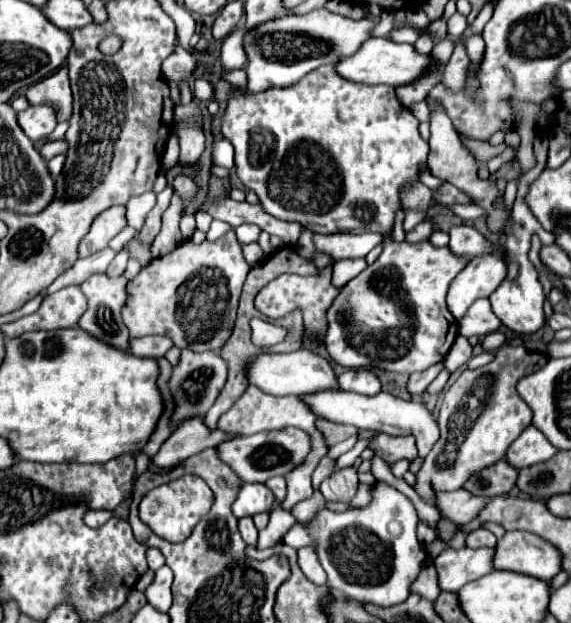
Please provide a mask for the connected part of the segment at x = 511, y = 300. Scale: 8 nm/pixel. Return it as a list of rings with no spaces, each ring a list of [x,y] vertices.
[[[535,168],[529,170],[527,174],[521,176],[519,180],[519,190],[517,190],[517,198],[515,198],[515,204],[513,204],[513,210],[511,210],[511,226],[507,230],[507,240],[505,240],[505,246],[503,246],[503,260],[507,264],[507,278],[497,286],[497,290],[489,296],[489,302],[491,302],[491,308],[495,312],[495,316],[507,326],[511,328],[513,332],[519,332],[519,334],[533,334],[537,332],[539,328],[543,328],[545,324],[545,316],[543,316],[543,304],[545,304],[545,292],[543,292],[543,286],[539,282],[539,274],[535,270],[535,266],[529,262],[527,258],[527,252],[531,248],[531,236],[537,234],[543,245],[550,245],[555,242],[555,235],[551,232],[547,232],[542,226],[535,220],[535,216],[531,214],[527,202],[525,202],[525,196],[527,196],[527,190],[533,182],[533,178],[537,178],[541,172],[537,172]]]

